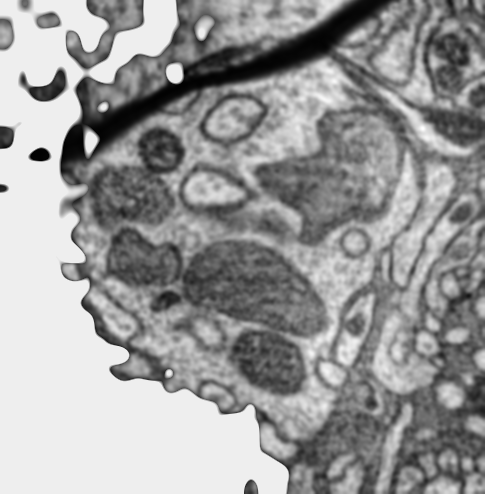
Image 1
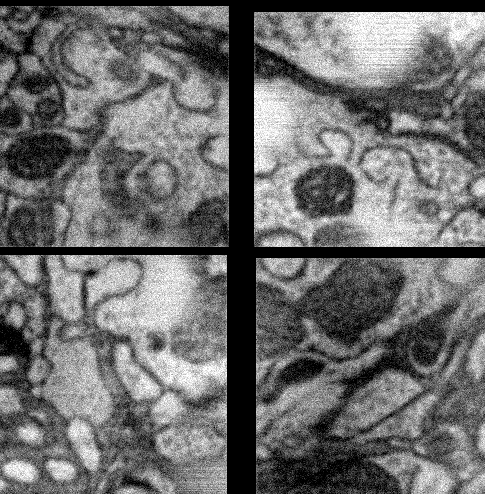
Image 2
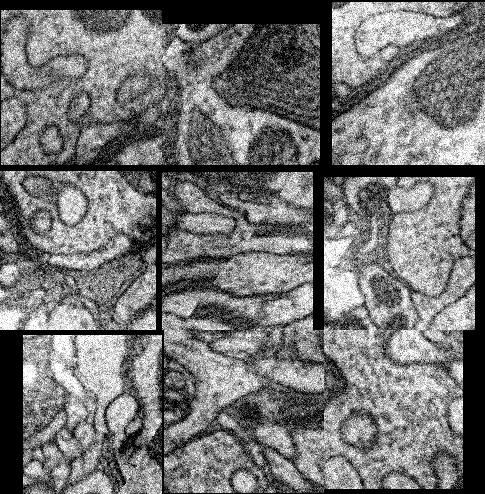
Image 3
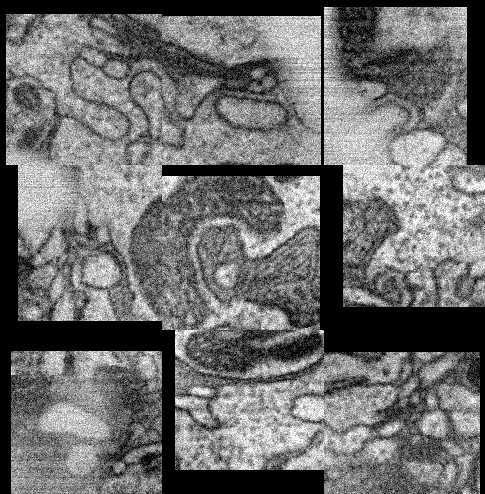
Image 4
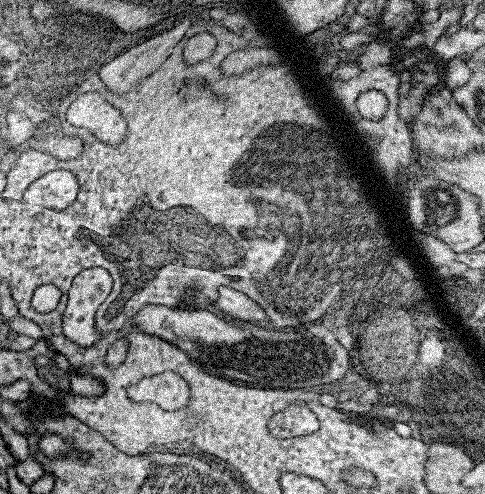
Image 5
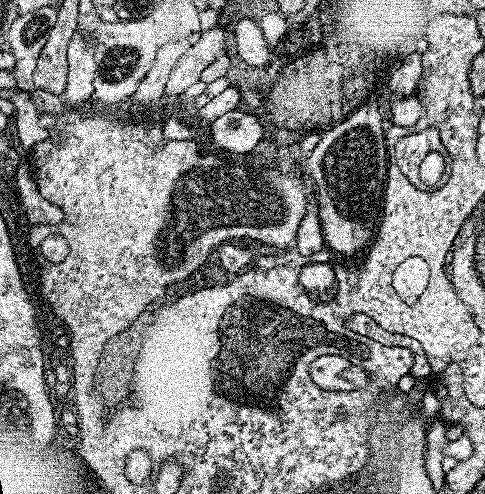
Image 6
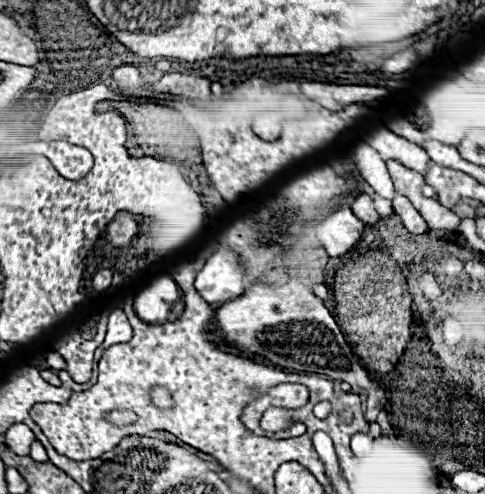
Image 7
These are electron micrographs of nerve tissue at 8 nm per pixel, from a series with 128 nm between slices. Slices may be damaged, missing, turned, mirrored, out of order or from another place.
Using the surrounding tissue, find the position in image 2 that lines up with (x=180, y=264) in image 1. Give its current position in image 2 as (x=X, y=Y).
(x=311, y=308)

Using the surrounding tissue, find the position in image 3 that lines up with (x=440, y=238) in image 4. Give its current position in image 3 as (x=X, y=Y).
(x=386, y=347)

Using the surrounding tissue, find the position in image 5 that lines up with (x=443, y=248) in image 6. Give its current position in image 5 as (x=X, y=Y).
(x=201, y=437)

